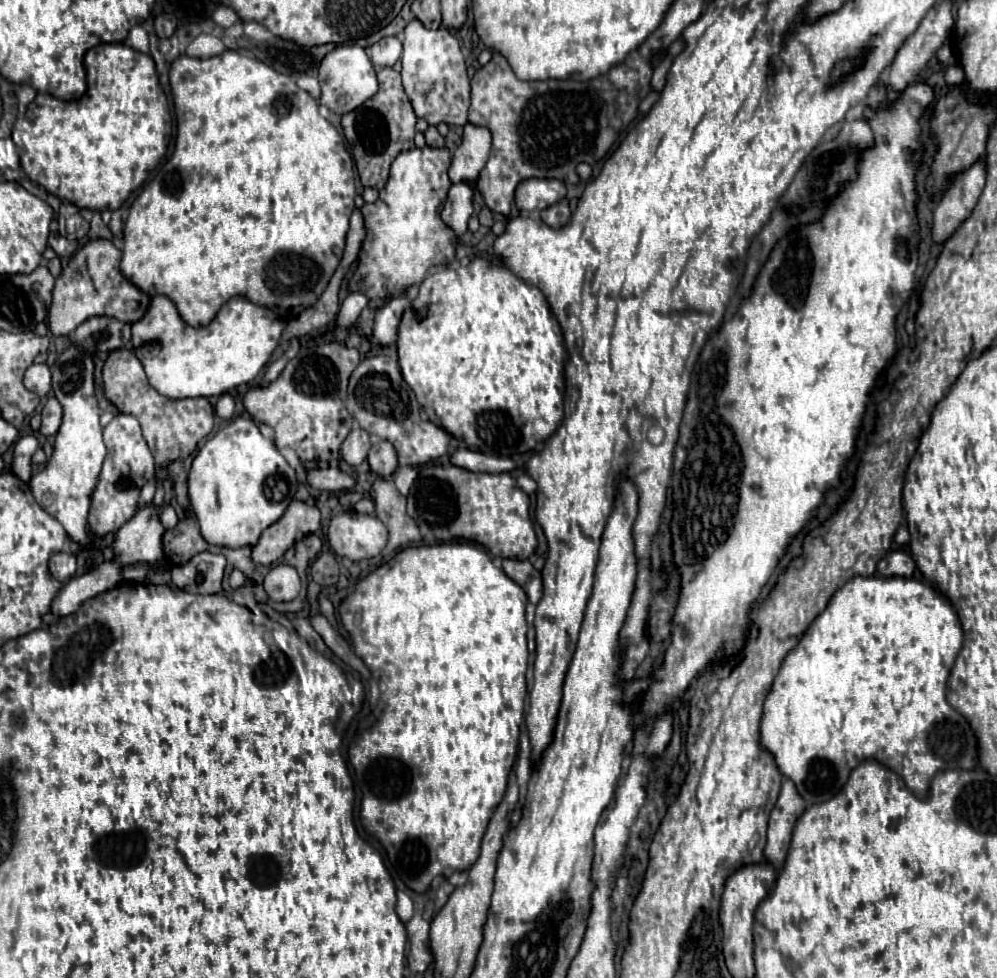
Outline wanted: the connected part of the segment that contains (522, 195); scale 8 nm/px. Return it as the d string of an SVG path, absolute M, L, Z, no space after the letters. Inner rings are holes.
M528 178L516 188L516 206L526 212L544 210L560 202L566 196L566 186L560 180L548 178Z

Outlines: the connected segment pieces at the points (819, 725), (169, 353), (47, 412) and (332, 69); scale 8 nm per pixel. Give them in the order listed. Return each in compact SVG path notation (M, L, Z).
M856 576L856 578L852 578L832 596L826 610L816 618L816 622L812 622L812 626L806 630L806 634L802 636L798 646L782 662L780 674L776 676L776 682L764 702L764 716L762 716L762 724L760 724L760 744L764 746L764 750L774 754L776 764L780 766L780 772L796 784L796 788L800 790L800 796L806 800L806 804L826 802L832 796L836 796L840 792L840 788L846 784L848 774L866 758L878 758L884 766L898 772L904 778L906 786L916 796L920 796L920 798L926 796L930 778L938 770L952 770L952 768L970 770L976 766L976 736L974 736L972 728L968 726L968 722L962 718L962 714L958 714L946 700L948 676L950 676L954 660L962 648L962 640L964 640L964 632L962 632L962 624L958 620L954 606L934 586L914 580L914 578L902 578L902 576L890 576L890 578Z
M154 296L144 318L132 324L132 344L148 376L148 384L160 390L160 394L168 398L210 398L254 380L268 364L284 326L272 310L236 296L220 308L208 326L192 328L180 318L168 298Z
M50 396L44 410L42 410L40 434L44 434L44 436L56 434L60 428L60 420L62 420L62 406L60 406L60 402L56 402L54 396Z
M356 44L336 46L334 50L330 50L320 62L318 80L320 80L320 86L322 86L320 104L324 104L330 112L340 114L340 116L346 114L346 112L352 112L356 106L362 106L378 90L374 66L372 66L366 50L356 46Z

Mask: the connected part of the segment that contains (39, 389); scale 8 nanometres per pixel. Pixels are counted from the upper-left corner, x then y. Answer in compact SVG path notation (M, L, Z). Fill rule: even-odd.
M32 364L26 370L24 386L44 398L50 392L50 368L46 364Z

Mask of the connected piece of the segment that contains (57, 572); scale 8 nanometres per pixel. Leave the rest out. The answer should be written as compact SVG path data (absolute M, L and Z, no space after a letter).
M60 552L60 554L54 554L50 558L50 564L48 564L48 570L50 570L50 576L58 582L66 582L74 576L76 572L76 558L70 554L70 552Z

